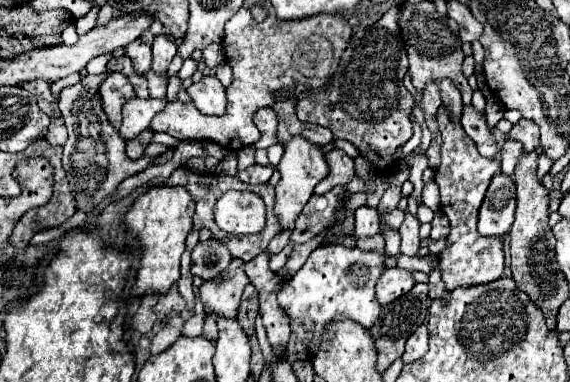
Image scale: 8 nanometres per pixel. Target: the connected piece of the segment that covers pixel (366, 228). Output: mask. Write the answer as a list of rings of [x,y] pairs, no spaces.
[[[364,205],[356,209],[356,237],[370,237],[376,235],[380,231],[380,219],[378,219],[378,211]]]

